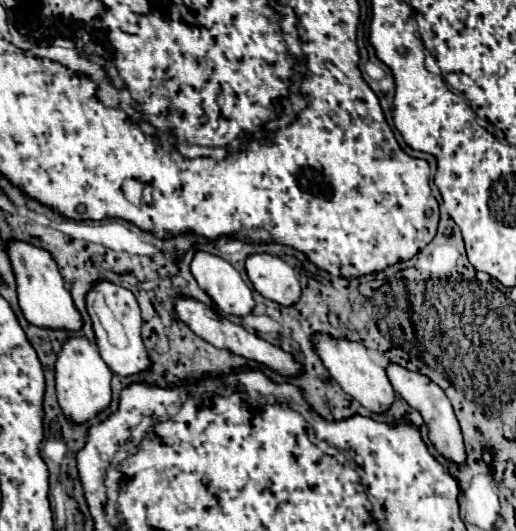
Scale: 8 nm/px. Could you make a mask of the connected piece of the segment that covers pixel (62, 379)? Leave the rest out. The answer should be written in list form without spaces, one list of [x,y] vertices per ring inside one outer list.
[[[74,336],[62,346],[62,352],[58,354],[56,360],[56,394],[64,416],[72,424],[88,422],[90,418],[98,416],[102,410],[110,408],[112,402],[110,380],[112,380],[112,370],[106,366],[98,350],[86,338]]]

